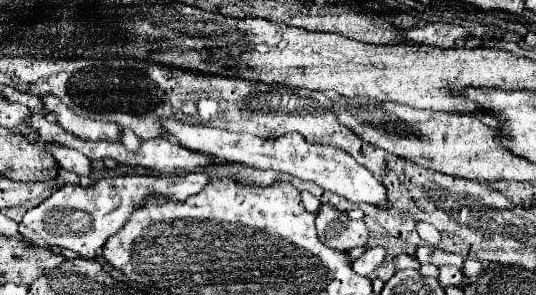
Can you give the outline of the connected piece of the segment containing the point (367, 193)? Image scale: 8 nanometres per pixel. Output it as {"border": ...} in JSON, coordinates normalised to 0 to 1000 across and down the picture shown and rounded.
{"border":[[[308,403],[304,431],[319,458],[326,458],[341,498],[401,532],[412,553],[424,546],[424,553],[450,553],[450,559],[476,566],[476,573],[513,573],[524,586],[539,586],[562,614],[584,614],[603,647],[629,654],[632,668],[644,668],[655,688],[688,688],[707,708],[726,708],[722,647],[696,600],[692,580],[674,566],[647,512],[569,485],[569,471],[558,451],[535,451],[517,471],[491,471],[491,464],[476,464],[465,451],[427,451],[412,437],[375,431],[375,424],[349,424],[338,410],[319,410],[319,403]]]}

